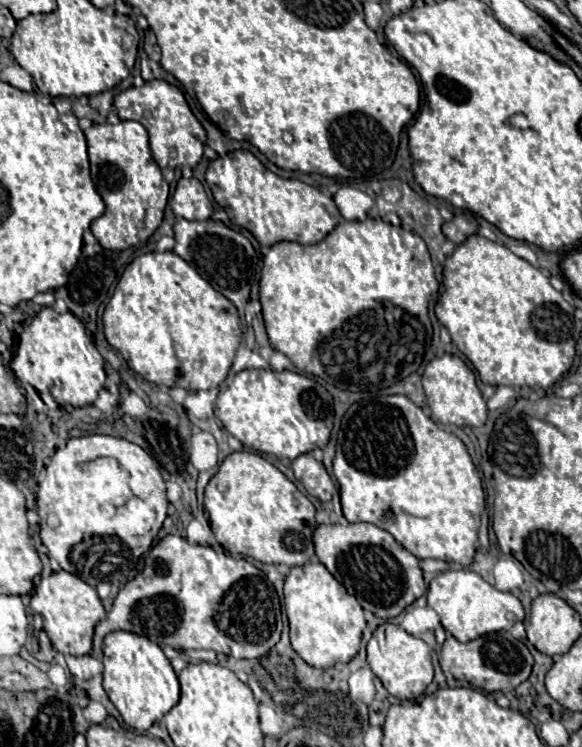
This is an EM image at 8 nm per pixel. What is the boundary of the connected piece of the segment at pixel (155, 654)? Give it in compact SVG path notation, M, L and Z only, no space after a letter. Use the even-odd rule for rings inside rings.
M112 631L104 637L104 689L130 729L146 731L180 699L180 683L162 649L144 635Z

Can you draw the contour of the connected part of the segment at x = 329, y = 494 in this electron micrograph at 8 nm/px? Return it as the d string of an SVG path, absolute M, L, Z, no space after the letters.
M310 453L296 457L290 467L294 471L294 477L304 485L304 489L312 497L320 499L322 503L332 499L337 487L326 471L326 467L320 461L316 461Z

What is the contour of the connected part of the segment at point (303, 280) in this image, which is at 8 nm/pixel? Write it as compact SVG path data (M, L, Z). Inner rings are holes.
M382 219L342 221L340 225L336 225L336 229L326 239L322 239L316 245L280 241L266 251L262 277L260 277L260 303L262 303L262 315L264 315L264 323L266 323L266 331L268 331L272 349L284 353L296 365L298 371L320 377L326 383L330 383L338 389L346 389L346 391L382 391L386 387L406 379L420 367L422 357L424 357L428 345L432 343L432 325L430 325L430 317L428 317L428 303L430 303L430 297L436 293L438 293L438 281L434 277L432 259L430 259L430 253L426 249L426 243L422 241L422 237L416 233L410 233L410 231L402 231L390 223L384 223Z

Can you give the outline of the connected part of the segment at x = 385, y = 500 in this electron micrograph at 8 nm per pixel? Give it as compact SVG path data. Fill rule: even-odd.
M382 395L354 403L346 411L338 433L334 477L340 485L344 517L350 523L368 521L378 525L418 559L432 557L464 565L460 557L468 557L468 563L472 563L480 517L486 505L480 473L476 471L466 445L454 433L438 427L408 397Z

